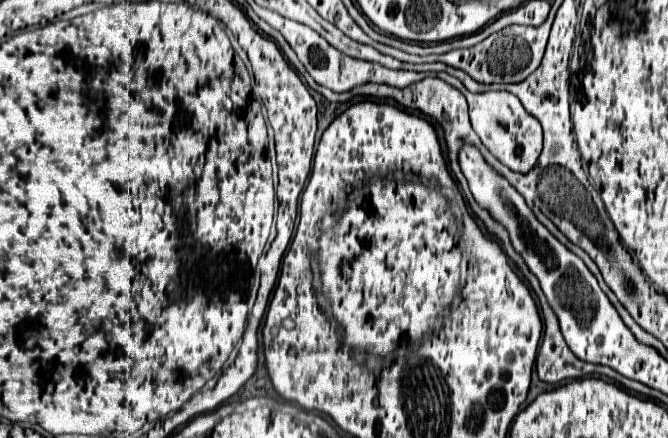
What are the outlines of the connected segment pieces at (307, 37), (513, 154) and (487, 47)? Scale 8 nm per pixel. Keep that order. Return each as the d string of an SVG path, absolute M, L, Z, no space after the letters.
M258 7L258 11L264 11L264 17L270 15L270 19L274 19L274 23L268 21L268 25L272 25L274 29L278 29L284 39L290 43L290 47L296 51L298 59L302 61L302 65L306 67L306 71L312 75L312 79L318 83L318 85L324 85L332 91L350 91L352 87L360 85L360 83L366 83L366 81L372 81L372 83L386 83L386 85L394 85L394 87L408 87L420 79L426 78L429 73L415 72L415 71L392 71L392 69L386 69L378 63L368 63L368 61L362 61L362 59L354 59L354 57L348 57L344 55L342 51L334 49L326 39L322 39L314 29L298 23L298 21L290 21L278 13L272 13L268 9L262 9Z
M442 71L438 73L440 79L444 79L446 83L450 83L452 87L460 89L462 93L466 93L468 99L468 107L470 107L470 121L472 121L472 129L478 133L480 141L488 147L488 151L502 161L506 167L510 167L512 171L518 173L528 173L540 151L542 151L542 127L538 123L538 119L534 119L520 103L520 99L508 91L486 91L486 93L470 93L462 81L458 81L456 77L448 75Z
M542 23L540 27L524 27L524 25L510 25L498 33L492 33L482 43L468 47L468 49L454 49L444 55L432 55L434 61L442 61L450 67L466 71L472 79L480 83L520 83L524 81L532 71L538 69L544 47L548 41L552 23Z

